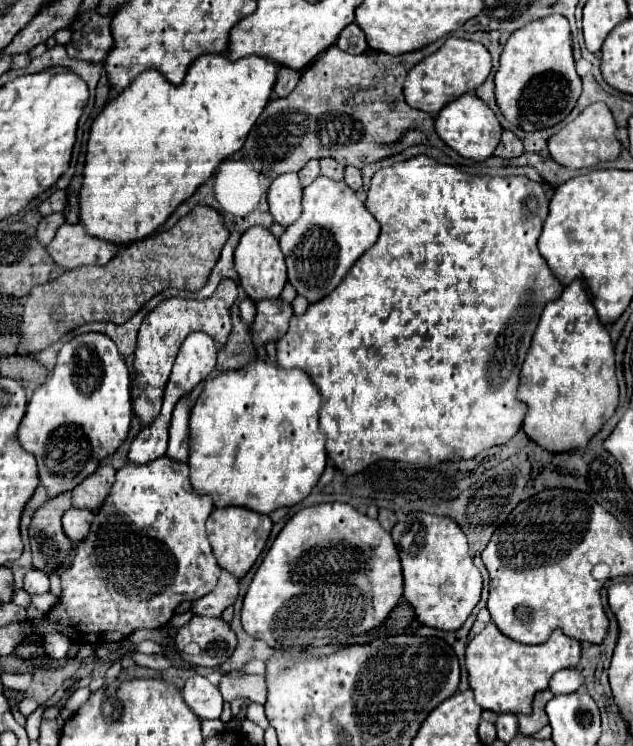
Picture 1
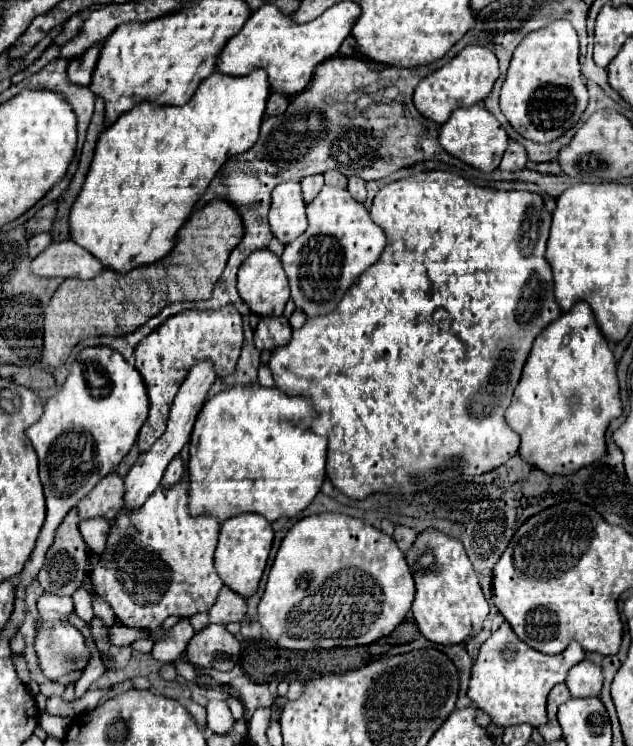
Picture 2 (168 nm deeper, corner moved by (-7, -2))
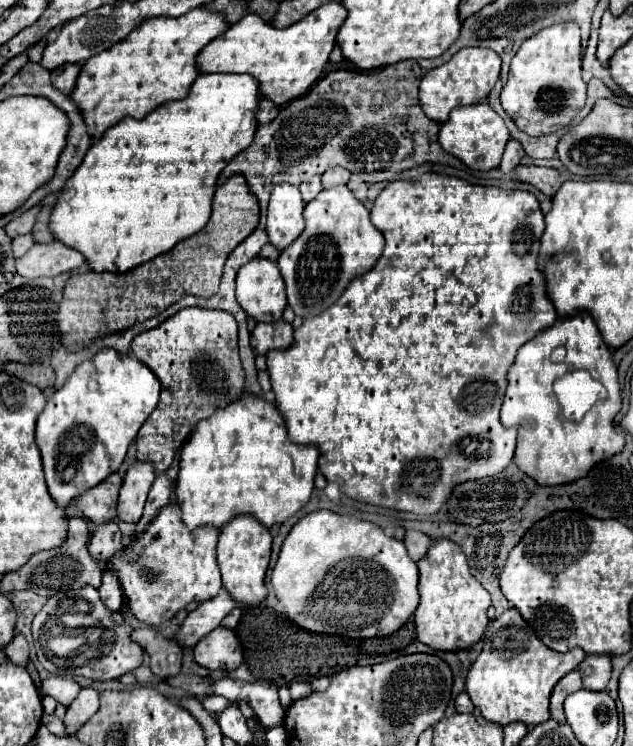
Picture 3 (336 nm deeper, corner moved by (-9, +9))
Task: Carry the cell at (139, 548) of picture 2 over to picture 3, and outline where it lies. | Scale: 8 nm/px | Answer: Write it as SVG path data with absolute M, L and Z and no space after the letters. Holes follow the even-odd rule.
M169 503L161 507L143 533L133 535L131 543L109 559L109 565L125 589L127 603L139 621L147 625L165 623L189 603L201 603L219 593L221 573L215 561L217 537L219 529L213 525L191 531L183 525L179 505Z

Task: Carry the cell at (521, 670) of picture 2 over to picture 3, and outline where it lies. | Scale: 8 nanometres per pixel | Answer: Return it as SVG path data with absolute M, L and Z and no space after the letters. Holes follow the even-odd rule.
M507 609L499 615L485 633L483 651L467 673L465 691L469 693L481 715L493 723L507 725L523 721L527 725L539 725L549 719L549 695L555 683L573 671L585 657L585 651L575 647L567 653L559 653L543 645L529 629L517 609Z

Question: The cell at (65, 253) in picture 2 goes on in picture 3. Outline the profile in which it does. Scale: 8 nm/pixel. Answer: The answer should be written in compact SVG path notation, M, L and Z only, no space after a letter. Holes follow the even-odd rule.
M61 241L35 243L21 259L17 259L17 273L23 277L55 277L65 271L85 267L85 257Z

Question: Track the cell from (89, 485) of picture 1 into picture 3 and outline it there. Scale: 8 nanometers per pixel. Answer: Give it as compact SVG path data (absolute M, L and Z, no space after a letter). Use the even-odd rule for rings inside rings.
M117 473L109 475L105 481L85 491L75 499L75 505L93 523L103 523L117 517L117 495L121 489L121 477Z

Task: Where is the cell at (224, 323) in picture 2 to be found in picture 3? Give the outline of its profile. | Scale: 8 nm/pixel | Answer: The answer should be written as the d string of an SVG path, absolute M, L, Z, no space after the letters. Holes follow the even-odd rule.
M185 307L155 329L139 333L131 343L131 351L161 381L159 403L135 439L137 459L155 463L155 473L163 473L173 463L193 425L211 417L217 407L229 405L245 391L245 373L237 349L237 321L227 311Z

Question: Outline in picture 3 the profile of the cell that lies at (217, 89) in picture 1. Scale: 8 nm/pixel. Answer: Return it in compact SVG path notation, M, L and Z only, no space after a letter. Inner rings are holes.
M201 73L193 87L191 87L191 93L185 97L185 99L179 99L179 101L169 101L161 107L157 107L155 111L151 111L147 117L143 119L133 119L133 117L123 117L117 125L109 127L101 139L97 139L83 163L77 167L77 171L73 173L73 177L65 183L65 187L59 191L59 201L53 209L53 233L57 233L57 241L73 247L73 249L79 249L87 263L91 265L93 271L111 271L111 273L125 273L127 269L135 269L137 265L157 257L159 253L165 253L169 249L173 249L179 241L191 237L193 233L201 231L203 225L207 225L209 221L209 215L211 215L211 197L213 197L213 191L215 191L215 181L221 173L221 169L243 149L249 147L249 143L253 141L255 137L255 131L257 131L257 107L259 107L259 81L253 77L253 75L247 75L247 73L241 73L241 75L225 75L225 73Z

